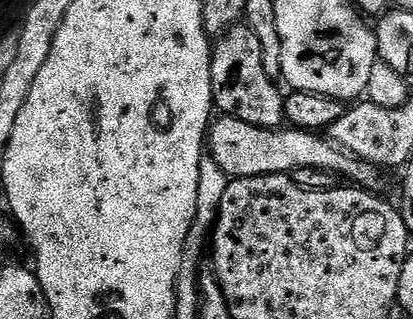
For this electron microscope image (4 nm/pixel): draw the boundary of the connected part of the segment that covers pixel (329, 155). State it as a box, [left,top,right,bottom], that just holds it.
[208,117,376,185]

